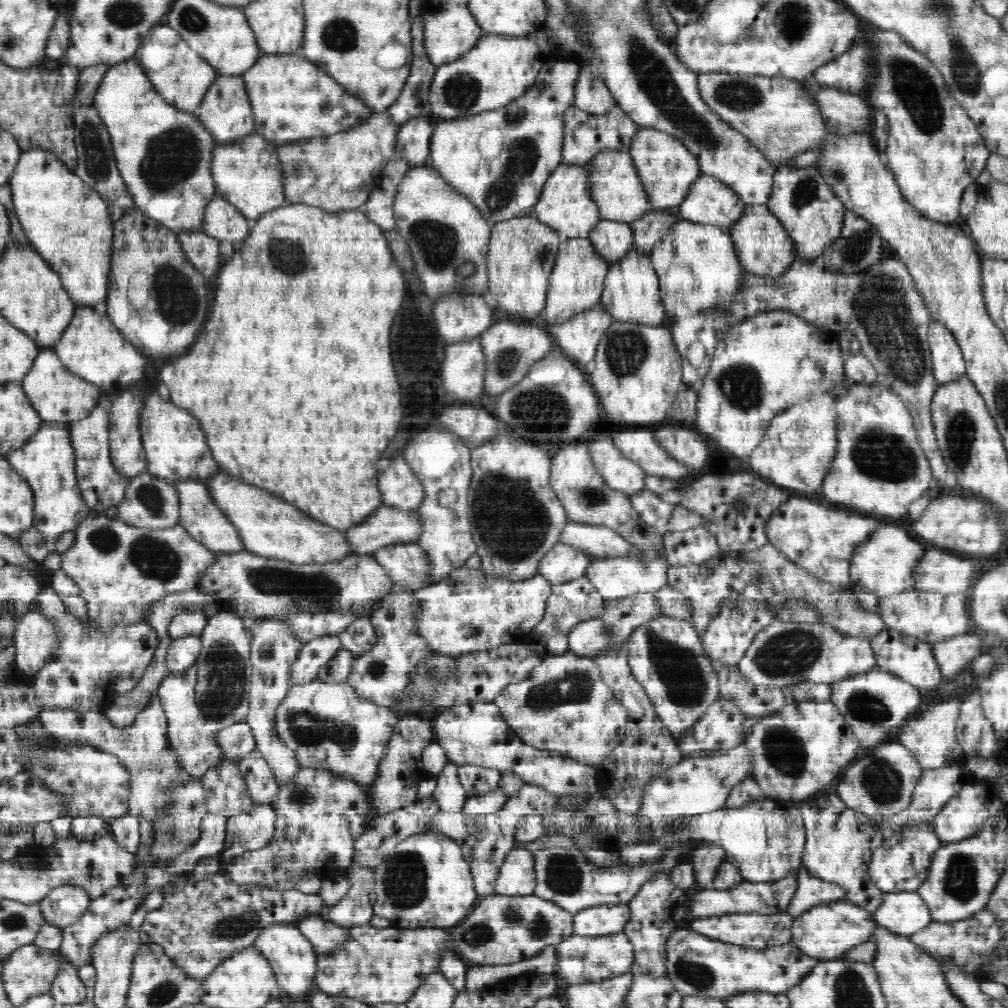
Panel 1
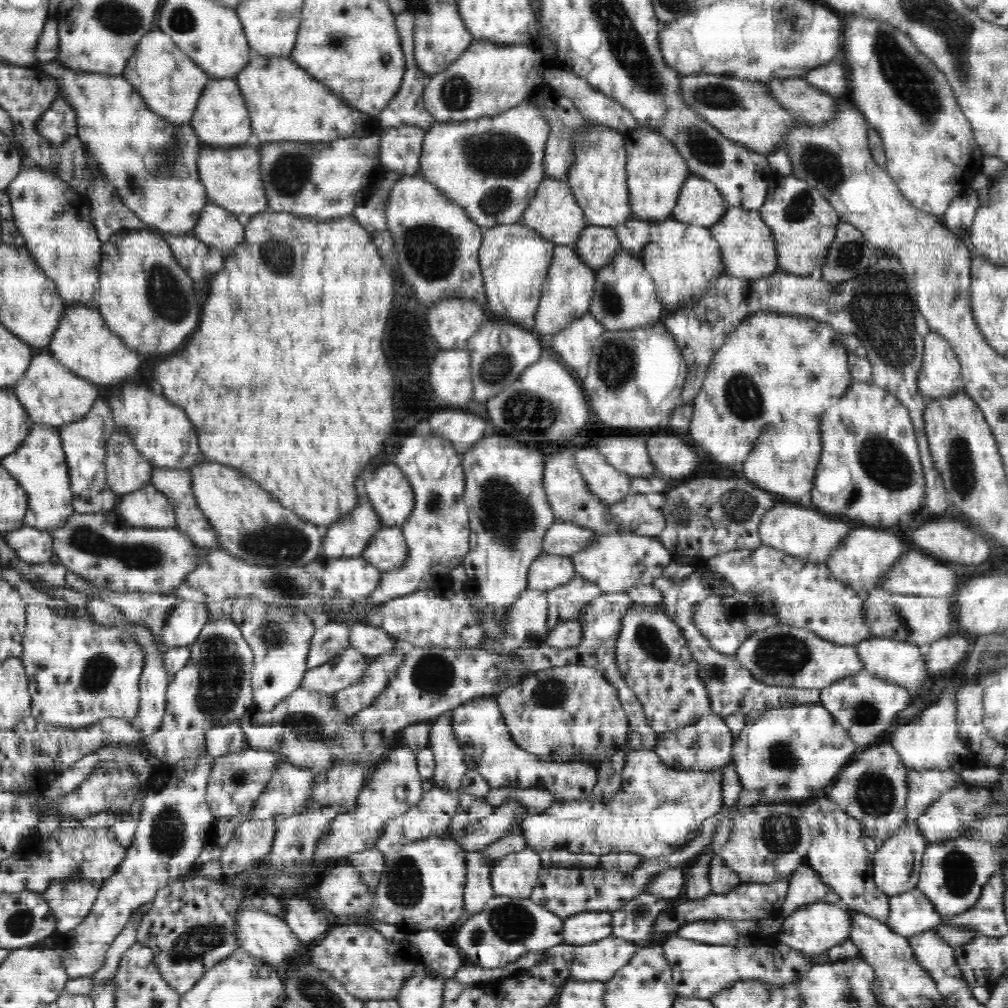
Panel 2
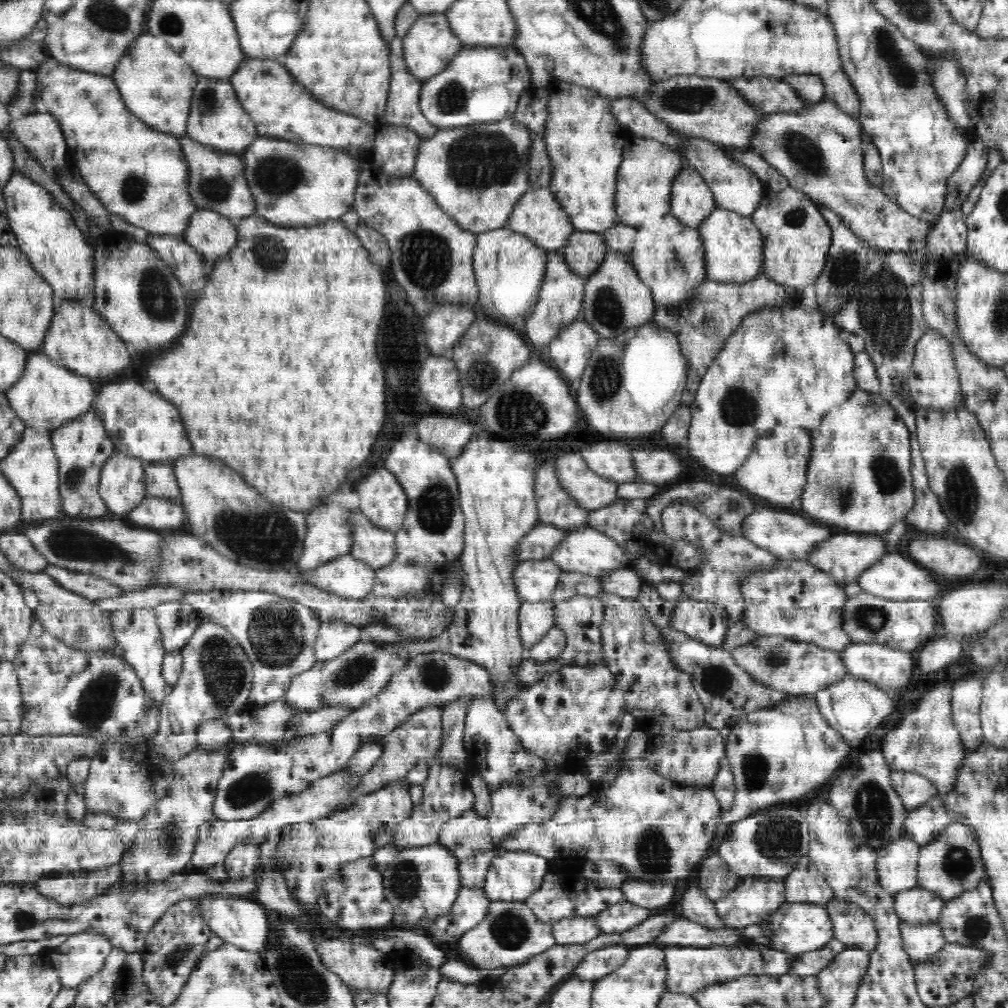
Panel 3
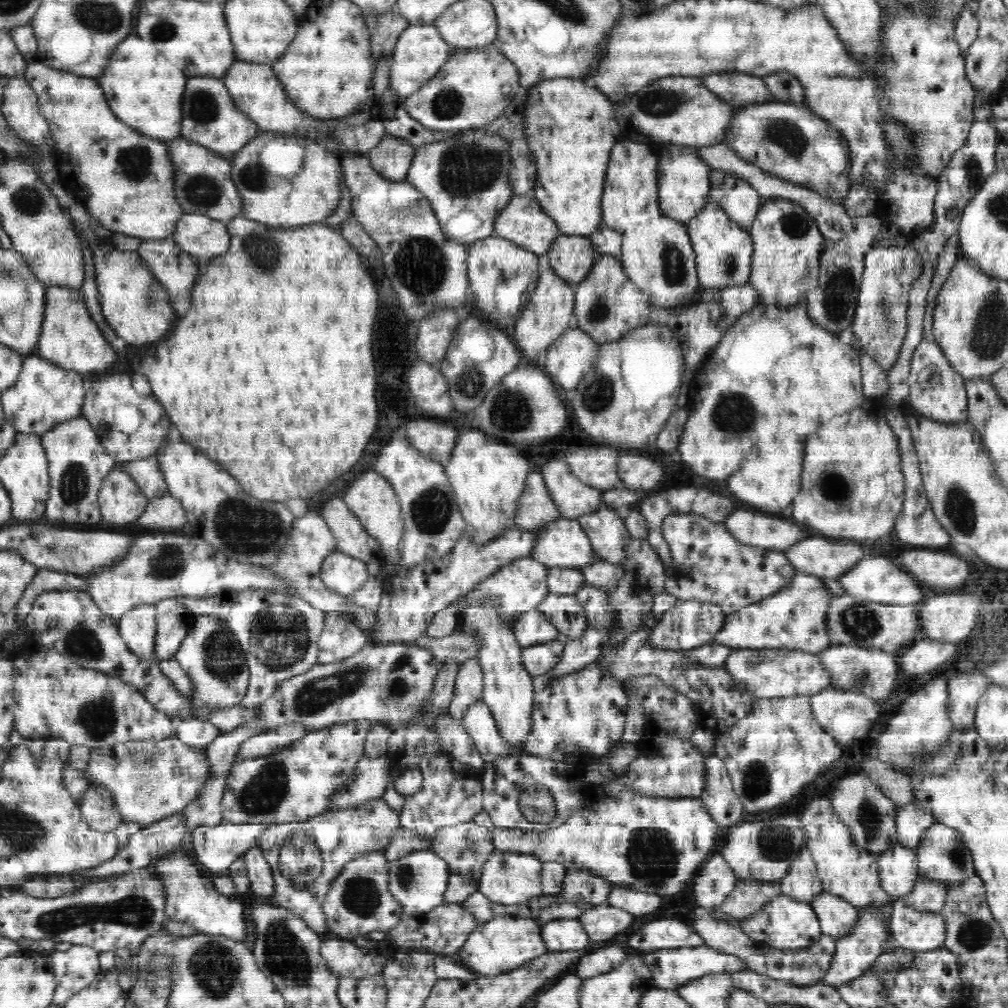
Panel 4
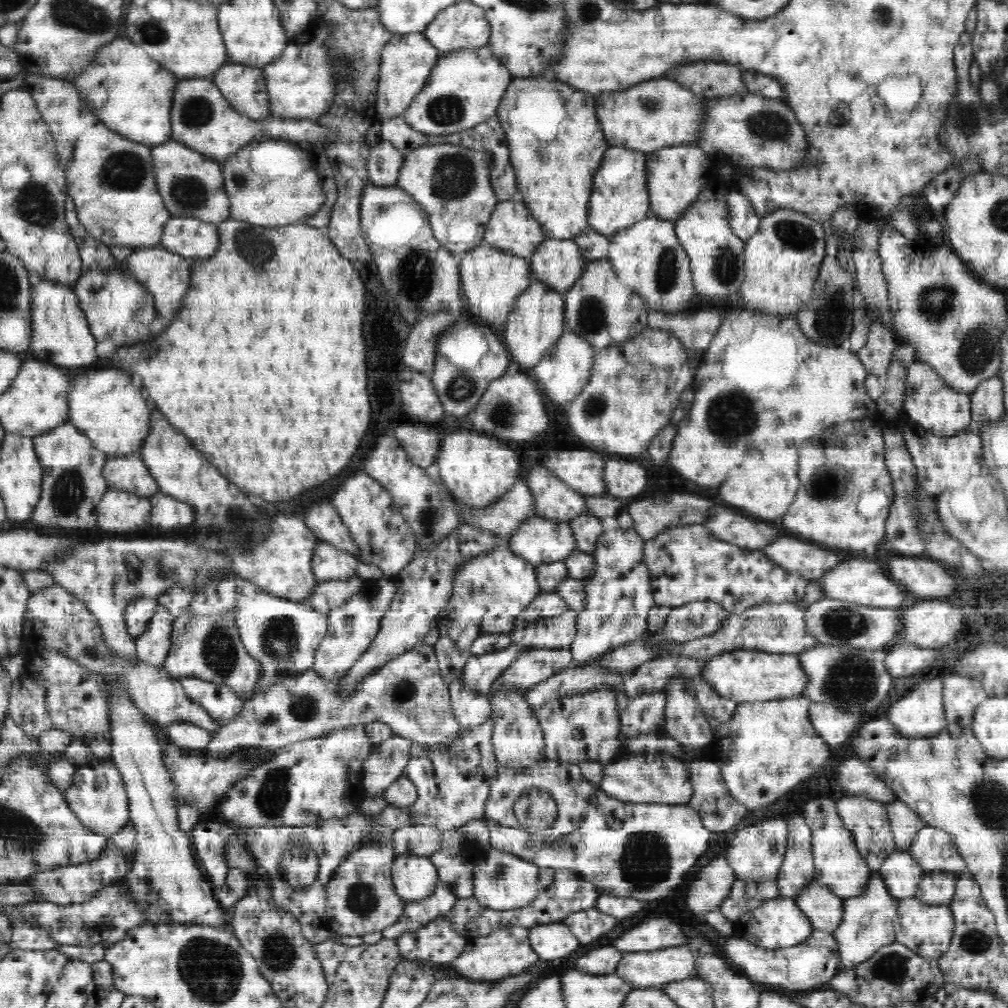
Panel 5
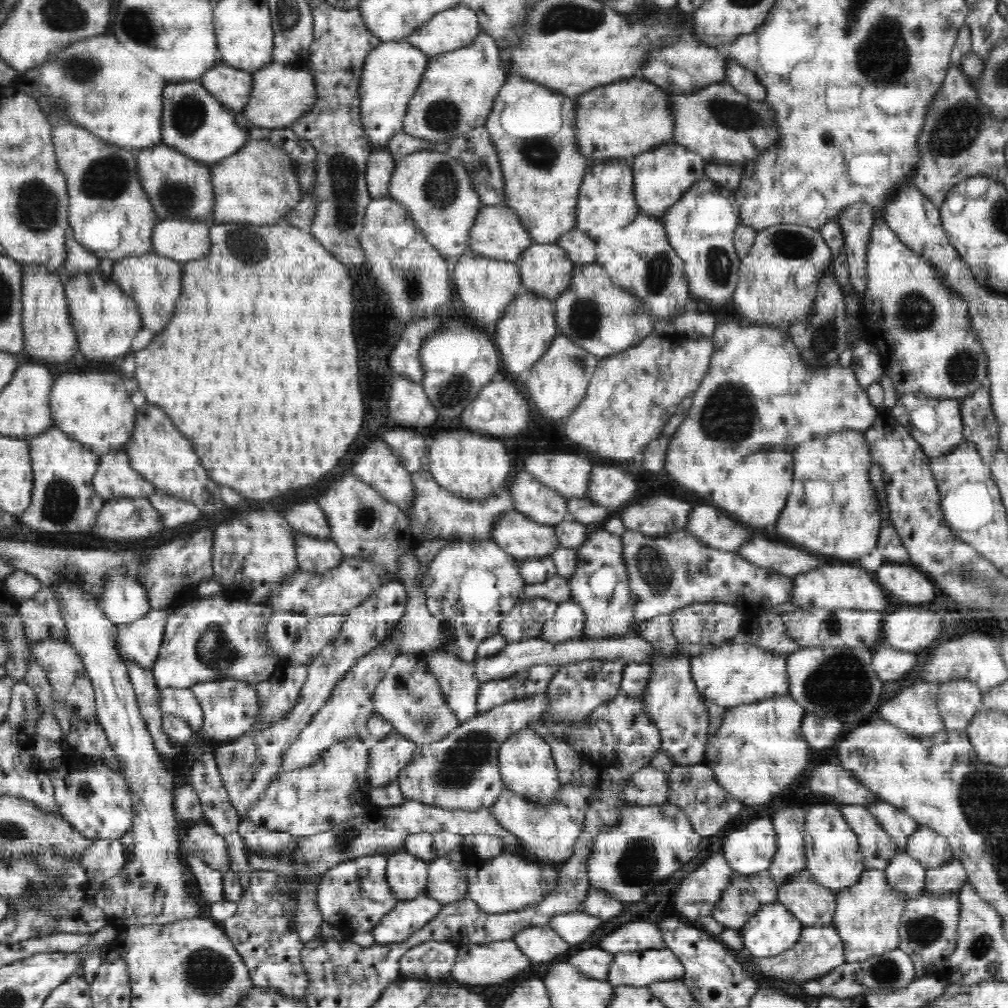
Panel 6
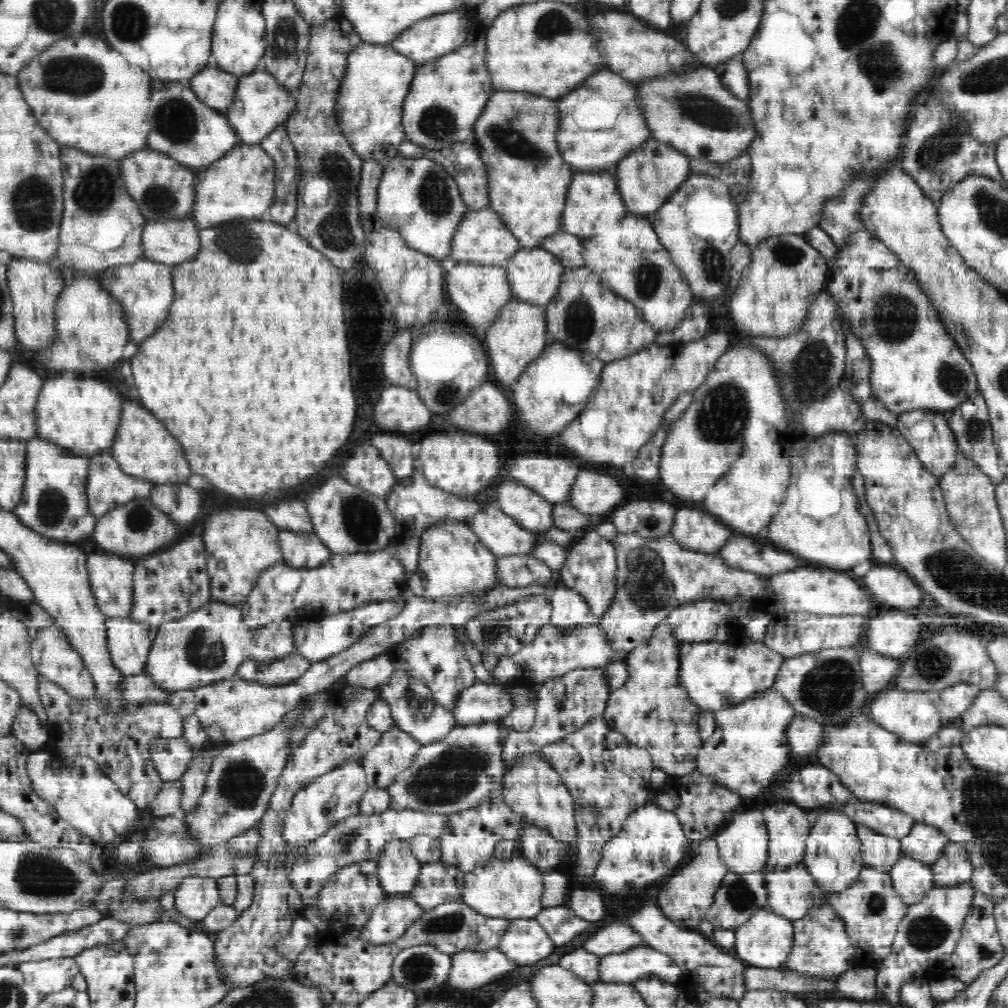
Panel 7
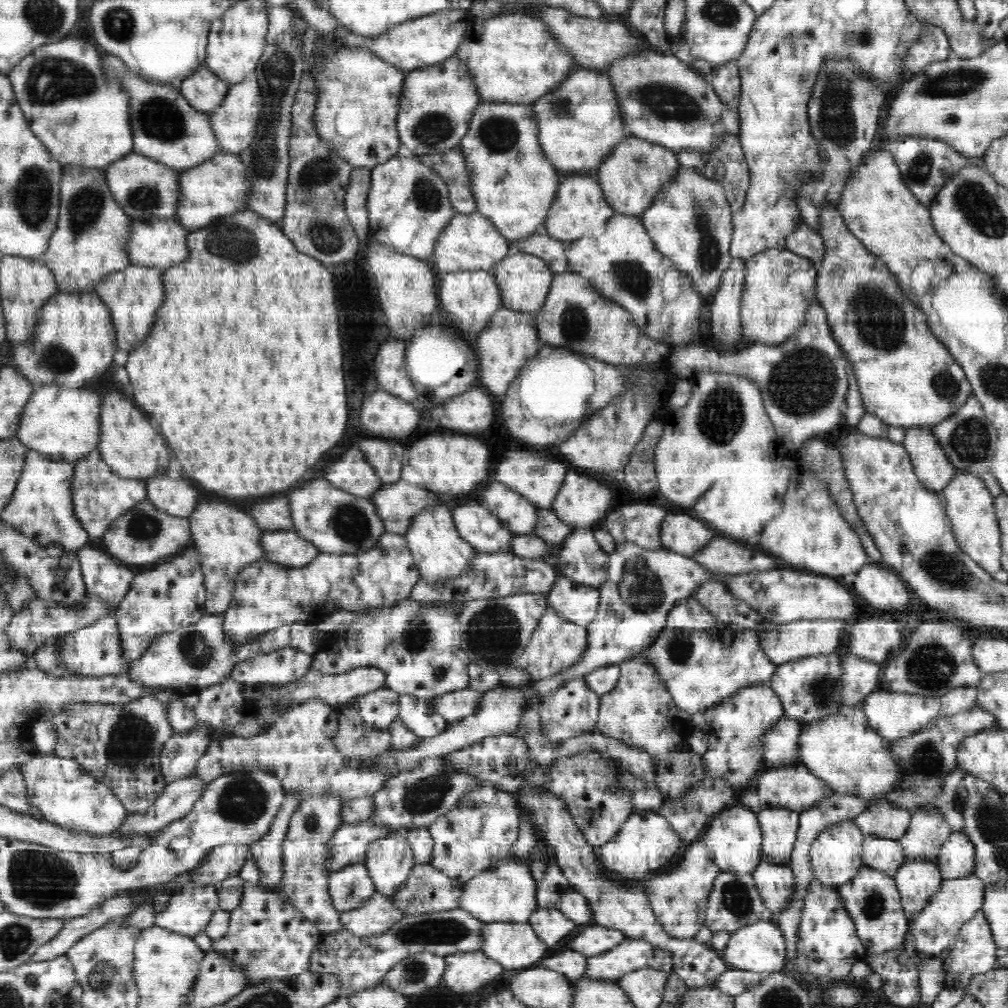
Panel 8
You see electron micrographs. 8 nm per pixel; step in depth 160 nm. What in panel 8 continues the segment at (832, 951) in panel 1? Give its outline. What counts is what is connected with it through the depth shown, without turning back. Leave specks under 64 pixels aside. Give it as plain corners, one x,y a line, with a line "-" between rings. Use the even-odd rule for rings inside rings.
765,916
754,924
730,933
728,944
721,952
721,956
734,969
759,972
762,975
780,973
784,971
787,957
785,938
782,931

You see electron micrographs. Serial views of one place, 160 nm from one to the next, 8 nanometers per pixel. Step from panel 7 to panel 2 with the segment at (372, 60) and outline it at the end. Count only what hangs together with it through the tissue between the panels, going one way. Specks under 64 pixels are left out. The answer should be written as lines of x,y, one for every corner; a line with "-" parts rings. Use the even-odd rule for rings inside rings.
456,1
420,5
414,19
413,51
415,62
426,76
440,73
472,44
473,36
460,18

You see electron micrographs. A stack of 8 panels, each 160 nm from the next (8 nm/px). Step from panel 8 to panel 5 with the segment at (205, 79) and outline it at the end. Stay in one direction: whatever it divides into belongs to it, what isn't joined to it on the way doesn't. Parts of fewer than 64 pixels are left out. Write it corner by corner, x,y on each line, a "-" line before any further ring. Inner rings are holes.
227,62
210,79
233,110
258,121
272,118
262,68

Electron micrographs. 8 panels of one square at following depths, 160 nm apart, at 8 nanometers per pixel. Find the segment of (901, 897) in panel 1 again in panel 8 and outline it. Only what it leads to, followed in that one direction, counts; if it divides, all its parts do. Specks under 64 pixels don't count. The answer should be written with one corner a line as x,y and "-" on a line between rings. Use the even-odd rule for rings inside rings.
954,831
948,837
948,840
942,843
936,858
936,863
944,881
955,878
964,878
966,875
971,875
974,873
975,869
974,844
966,837
966,834

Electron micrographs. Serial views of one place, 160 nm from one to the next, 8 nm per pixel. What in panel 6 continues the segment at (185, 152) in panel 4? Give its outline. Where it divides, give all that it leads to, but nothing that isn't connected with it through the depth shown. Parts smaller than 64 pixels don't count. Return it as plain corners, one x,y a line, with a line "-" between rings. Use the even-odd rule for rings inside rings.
155,145
137,152
136,164
141,185
159,221
188,218
209,224
213,222
214,191
208,164
165,145

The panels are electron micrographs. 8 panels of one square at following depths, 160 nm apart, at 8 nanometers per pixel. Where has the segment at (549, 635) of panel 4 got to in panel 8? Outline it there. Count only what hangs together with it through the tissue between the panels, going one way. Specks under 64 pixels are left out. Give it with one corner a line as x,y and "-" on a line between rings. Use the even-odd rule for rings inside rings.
564,576
558,577
548,592
549,607
561,619
587,627
594,621
600,605
600,590
584,586

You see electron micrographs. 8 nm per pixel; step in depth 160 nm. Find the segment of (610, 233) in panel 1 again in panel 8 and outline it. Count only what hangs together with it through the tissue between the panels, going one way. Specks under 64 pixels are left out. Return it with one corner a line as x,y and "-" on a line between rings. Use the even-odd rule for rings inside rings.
511,252
491,268
500,294
501,306
522,312
538,312
546,300
555,273
541,258
523,252

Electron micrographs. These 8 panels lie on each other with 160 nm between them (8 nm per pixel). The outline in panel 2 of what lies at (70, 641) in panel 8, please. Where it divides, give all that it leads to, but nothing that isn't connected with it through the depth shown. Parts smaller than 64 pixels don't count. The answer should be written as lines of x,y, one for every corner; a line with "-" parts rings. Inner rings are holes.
182,601
170,610
170,616
162,628
161,641
166,649
192,644
198,639
209,618
206,604

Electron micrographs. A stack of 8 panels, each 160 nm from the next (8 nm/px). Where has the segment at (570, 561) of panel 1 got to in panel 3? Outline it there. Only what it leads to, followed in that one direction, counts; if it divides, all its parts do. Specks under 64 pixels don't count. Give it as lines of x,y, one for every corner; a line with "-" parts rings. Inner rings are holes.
549,558
519,562
511,577
518,591
520,605
551,601
563,572

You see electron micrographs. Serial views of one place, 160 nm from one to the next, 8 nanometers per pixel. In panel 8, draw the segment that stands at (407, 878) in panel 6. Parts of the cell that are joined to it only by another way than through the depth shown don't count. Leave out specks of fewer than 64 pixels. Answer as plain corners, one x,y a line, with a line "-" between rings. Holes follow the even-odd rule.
398,829
387,837
375,840
366,851
366,860
363,862
368,869
368,875
372,879
378,893
391,896
402,885
408,876
411,876
415,864
413,850
406,838
407,830

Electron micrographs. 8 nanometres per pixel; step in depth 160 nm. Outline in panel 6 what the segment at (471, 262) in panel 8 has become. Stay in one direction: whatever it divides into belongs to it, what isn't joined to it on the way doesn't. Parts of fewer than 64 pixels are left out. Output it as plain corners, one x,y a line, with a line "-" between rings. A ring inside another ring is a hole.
504,204
483,207
470,229
469,237
468,252
504,262
517,262
522,252
534,244
528,231
522,226
517,214

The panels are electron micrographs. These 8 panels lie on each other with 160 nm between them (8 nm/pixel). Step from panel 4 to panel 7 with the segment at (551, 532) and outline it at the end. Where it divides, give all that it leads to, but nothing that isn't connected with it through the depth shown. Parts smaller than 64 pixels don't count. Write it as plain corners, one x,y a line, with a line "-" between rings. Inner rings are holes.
495,503
486,504
467,525
496,556
525,555
537,545
538,533
526,530

